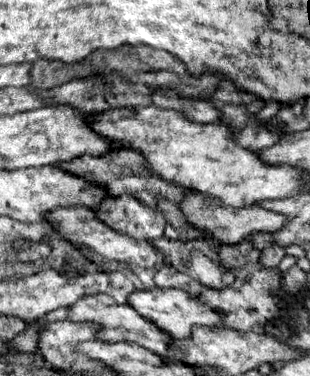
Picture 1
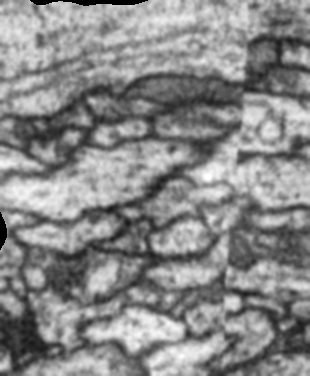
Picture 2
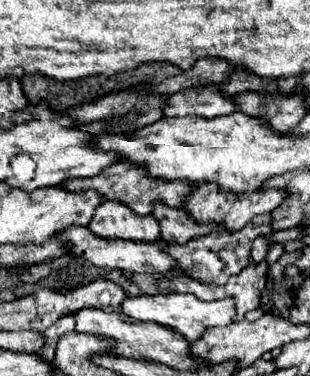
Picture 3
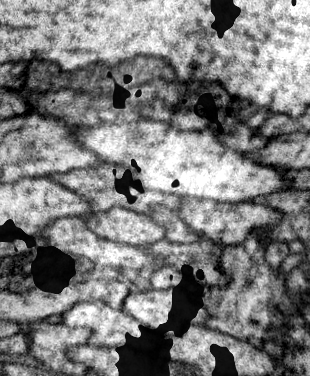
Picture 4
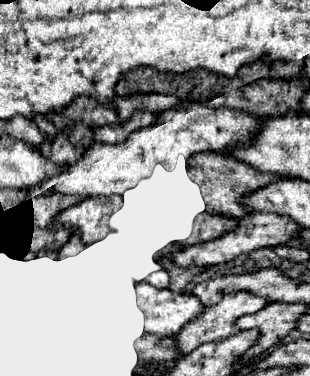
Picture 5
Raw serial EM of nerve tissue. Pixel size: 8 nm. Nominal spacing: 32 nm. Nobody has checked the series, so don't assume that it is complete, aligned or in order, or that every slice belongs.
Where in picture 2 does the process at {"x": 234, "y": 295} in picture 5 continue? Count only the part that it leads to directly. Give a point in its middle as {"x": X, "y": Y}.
{"x": 189, "y": 361}

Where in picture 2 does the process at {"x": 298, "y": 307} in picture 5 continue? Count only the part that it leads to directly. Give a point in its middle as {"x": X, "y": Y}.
{"x": 256, "y": 330}

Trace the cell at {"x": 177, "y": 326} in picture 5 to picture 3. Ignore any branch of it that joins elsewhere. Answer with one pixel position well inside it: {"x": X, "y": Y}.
{"x": 182, "y": 312}

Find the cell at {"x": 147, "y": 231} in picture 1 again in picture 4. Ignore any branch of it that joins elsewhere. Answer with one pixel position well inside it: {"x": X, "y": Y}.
{"x": 123, "y": 227}

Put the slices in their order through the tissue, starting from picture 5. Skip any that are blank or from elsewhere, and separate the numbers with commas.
5, 4, 1, 2, 3

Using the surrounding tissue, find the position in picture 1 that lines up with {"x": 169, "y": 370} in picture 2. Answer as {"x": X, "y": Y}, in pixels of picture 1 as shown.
{"x": 148, "y": 341}

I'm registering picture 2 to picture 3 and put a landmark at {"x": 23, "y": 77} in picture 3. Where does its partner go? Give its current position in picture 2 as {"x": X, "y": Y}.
{"x": 276, "y": 40}

